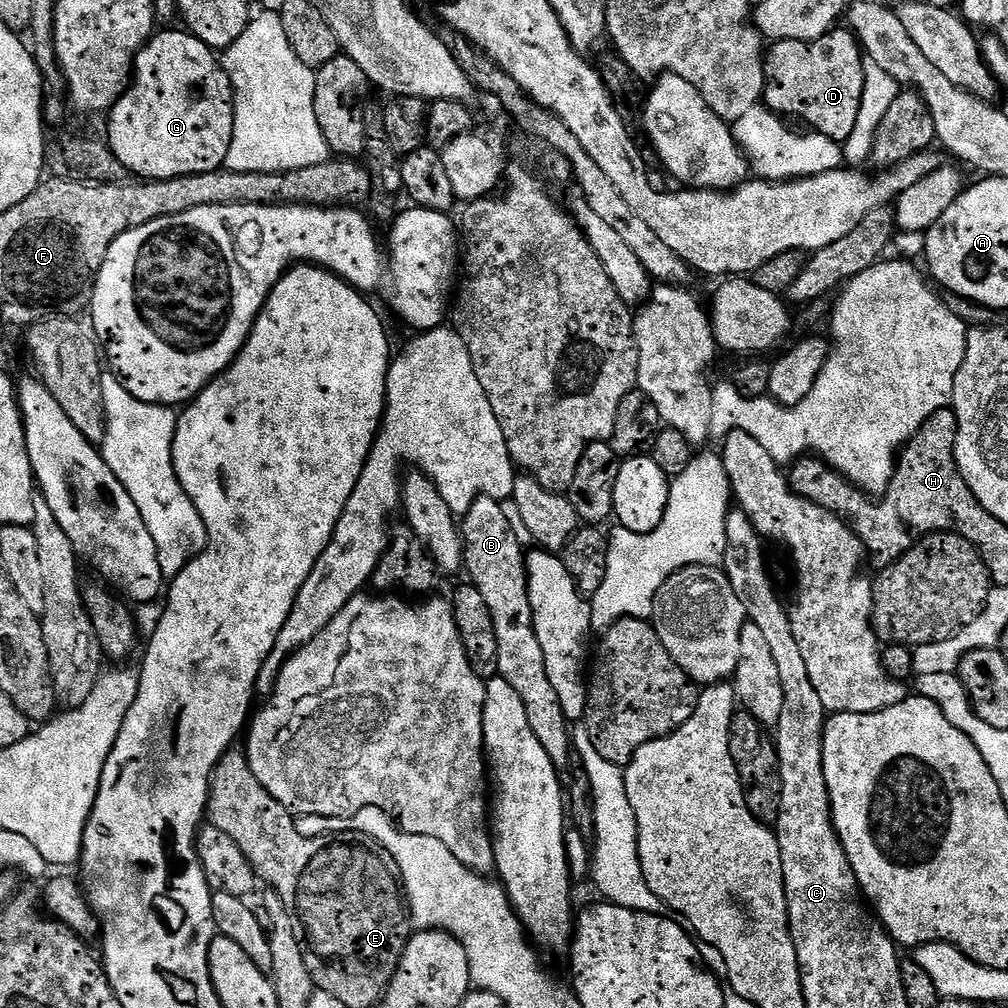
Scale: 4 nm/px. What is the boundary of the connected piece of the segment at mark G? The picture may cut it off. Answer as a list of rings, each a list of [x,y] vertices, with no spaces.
[[[187,30],[179,31],[157,31],[152,39],[145,44],[144,49],[136,56],[136,66],[132,83],[128,85],[127,92],[121,96],[120,101],[111,108],[106,116],[106,119],[108,119],[108,136],[106,135],[108,147],[116,155],[118,162],[122,162],[122,166],[128,168],[129,173],[133,177],[143,178],[145,181],[173,180],[186,174],[202,174],[203,172],[212,172],[216,168],[224,167],[224,159],[230,150],[230,142],[234,134],[234,110],[236,109],[236,101],[232,94],[232,83],[228,75],[224,72],[223,63],[218,59],[217,53],[213,49],[205,46],[197,36],[193,36]]]

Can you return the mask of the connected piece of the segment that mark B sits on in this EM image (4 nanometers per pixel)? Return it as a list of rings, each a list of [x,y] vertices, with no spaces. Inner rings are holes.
[[[479,496],[474,506],[470,506],[470,510],[462,517],[462,535],[467,579],[481,592],[490,610],[490,618],[494,618],[494,634],[498,637],[498,675],[510,682],[518,698],[522,698],[530,730],[534,730],[538,742],[542,742],[542,750],[550,754],[550,762],[554,762],[557,770],[567,769],[568,759],[574,756],[572,732],[566,714],[562,714],[558,693],[554,691],[554,686],[550,686],[550,678],[546,675],[546,658],[534,630],[526,548],[519,544],[510,530],[502,514],[500,501],[489,496]]]

